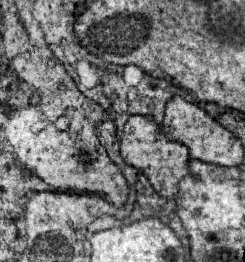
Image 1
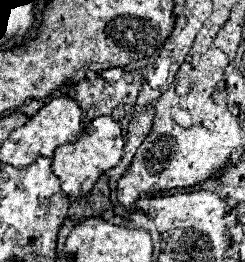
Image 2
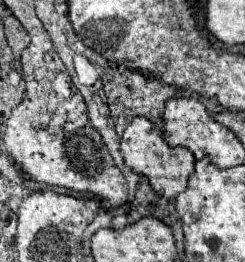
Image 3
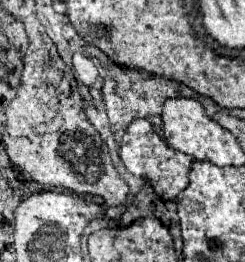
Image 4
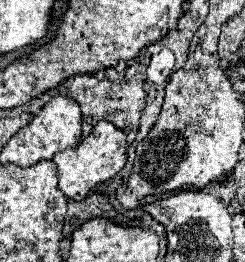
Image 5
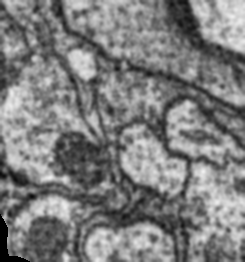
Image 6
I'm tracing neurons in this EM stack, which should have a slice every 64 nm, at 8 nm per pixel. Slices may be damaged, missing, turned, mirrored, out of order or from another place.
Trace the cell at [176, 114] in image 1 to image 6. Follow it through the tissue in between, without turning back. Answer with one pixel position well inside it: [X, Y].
[187, 131]

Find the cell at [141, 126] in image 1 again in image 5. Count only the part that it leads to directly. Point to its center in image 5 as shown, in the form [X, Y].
[101, 156]

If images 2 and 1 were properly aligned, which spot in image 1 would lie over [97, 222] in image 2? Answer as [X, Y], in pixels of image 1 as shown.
[147, 222]

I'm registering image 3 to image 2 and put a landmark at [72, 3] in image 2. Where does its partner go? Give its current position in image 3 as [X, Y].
[172, 3]

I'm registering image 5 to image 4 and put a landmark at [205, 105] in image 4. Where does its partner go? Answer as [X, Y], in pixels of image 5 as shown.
[39, 105]

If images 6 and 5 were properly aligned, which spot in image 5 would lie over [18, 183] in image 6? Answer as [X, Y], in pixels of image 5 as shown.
[226, 183]

